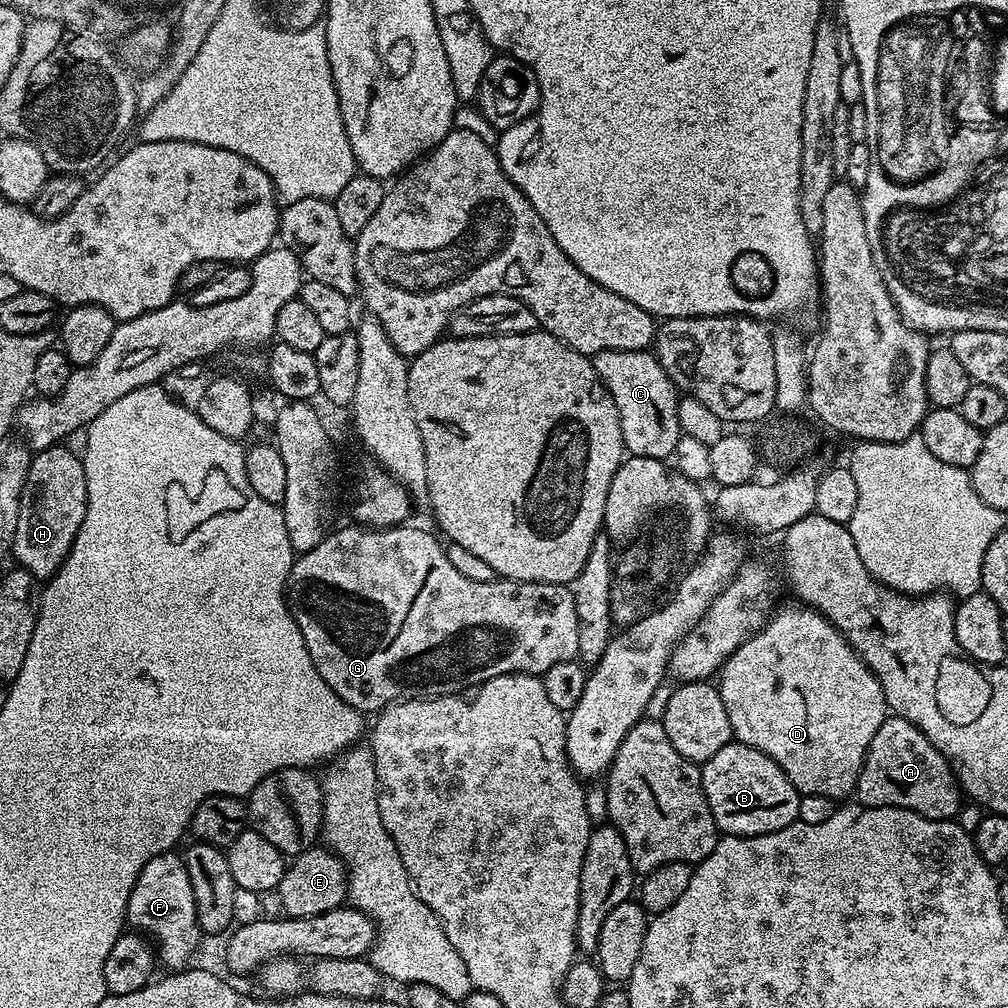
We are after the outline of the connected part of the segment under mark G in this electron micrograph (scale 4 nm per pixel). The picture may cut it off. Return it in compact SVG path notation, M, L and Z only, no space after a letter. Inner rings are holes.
M351 526L329 531L318 546L309 552L301 552L293 559L292 569L288 575L286 599L298 630L302 630L302 638L306 650L310 650L310 658L322 678L333 688L343 700L357 708L362 714L379 714L389 704L405 698L427 698L430 696L455 696L467 693L477 686L485 684L490 678L510 674L511 672L527 672L542 674L550 670L550 666L558 666L558 662L575 660L578 650L578 610L574 610L574 598L571 587L562 584L535 584L521 580L497 578L490 582L473 582L464 577L450 562L445 545L439 544L424 528L366 528Z

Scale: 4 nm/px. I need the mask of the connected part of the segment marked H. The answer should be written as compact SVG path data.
M57 442L50 448L39 449L30 462L30 474L26 474L26 486L22 490L22 510L18 510L18 530L14 534L11 555L16 556L15 563L37 578L51 578L62 566L72 548L74 538L82 526L82 518L86 518L88 491L86 490L86 474L84 461L63 443Z

